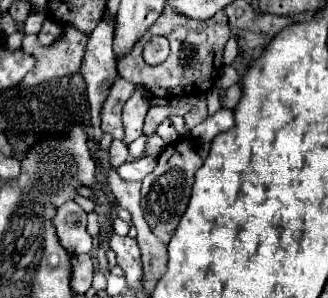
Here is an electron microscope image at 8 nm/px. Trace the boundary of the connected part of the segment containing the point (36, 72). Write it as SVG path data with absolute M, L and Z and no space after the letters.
M65 26L65 38L51 46L43 46L33 34L25 36L23 48L37 60L37 64L23 78L21 88L37 86L55 78L75 74L81 66L85 44L87 44L87 34L75 30L73 26Z

